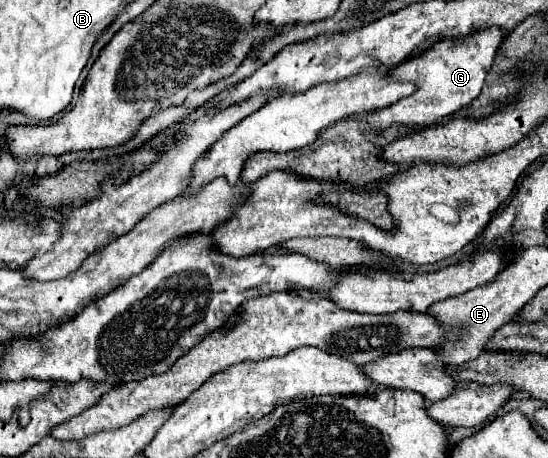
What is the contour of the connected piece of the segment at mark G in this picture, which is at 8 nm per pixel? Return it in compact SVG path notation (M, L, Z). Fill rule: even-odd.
M491 26L481 32L473 32L469 36L463 36L459 40L445 38L435 44L435 48L429 48L423 52L423 56L415 56L415 60L407 60L399 64L399 68L389 70L389 76L399 82L415 82L417 90L389 106L387 110L377 110L371 114L365 114L363 118L375 128L375 130L385 130L391 124L411 124L411 126L421 126L421 124L431 124L439 122L441 118L469 106L481 92L481 86L485 82L487 70L493 64L495 52L499 44L503 42L507 34L503 28Z

